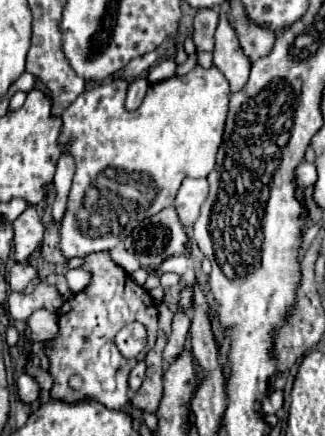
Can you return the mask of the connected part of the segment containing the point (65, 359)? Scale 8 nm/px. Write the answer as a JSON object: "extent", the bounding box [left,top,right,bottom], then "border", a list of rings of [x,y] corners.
{"extent":[46,251,158,409],"border":[[[108,251],[102,253],[90,253],[86,255],[86,263],[84,269],[92,273],[92,281],[90,285],[76,293],[72,299],[68,299],[60,311],[58,311],[58,325],[60,325],[60,333],[58,337],[52,341],[54,349],[46,349],[48,357],[50,357],[50,375],[54,377],[56,385],[52,387],[52,397],[60,399],[60,401],[80,401],[80,399],[94,399],[102,405],[106,405],[108,409],[122,409],[128,403],[128,373],[130,369],[138,363],[136,359],[126,359],[124,355],[118,353],[118,347],[114,345],[114,335],[132,321],[140,321],[146,329],[148,329],[148,339],[152,339],[152,347],[154,347],[154,339],[156,339],[156,329],[158,329],[158,311],[154,307],[154,301],[150,297],[150,293],[136,285],[132,281],[132,277],[120,267],[116,265]]]}

